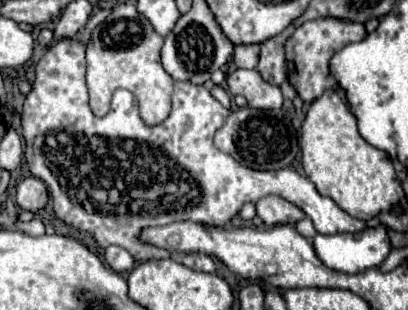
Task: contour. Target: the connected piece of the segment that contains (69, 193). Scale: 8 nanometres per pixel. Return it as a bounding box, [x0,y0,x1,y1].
[22,38,366,262]

